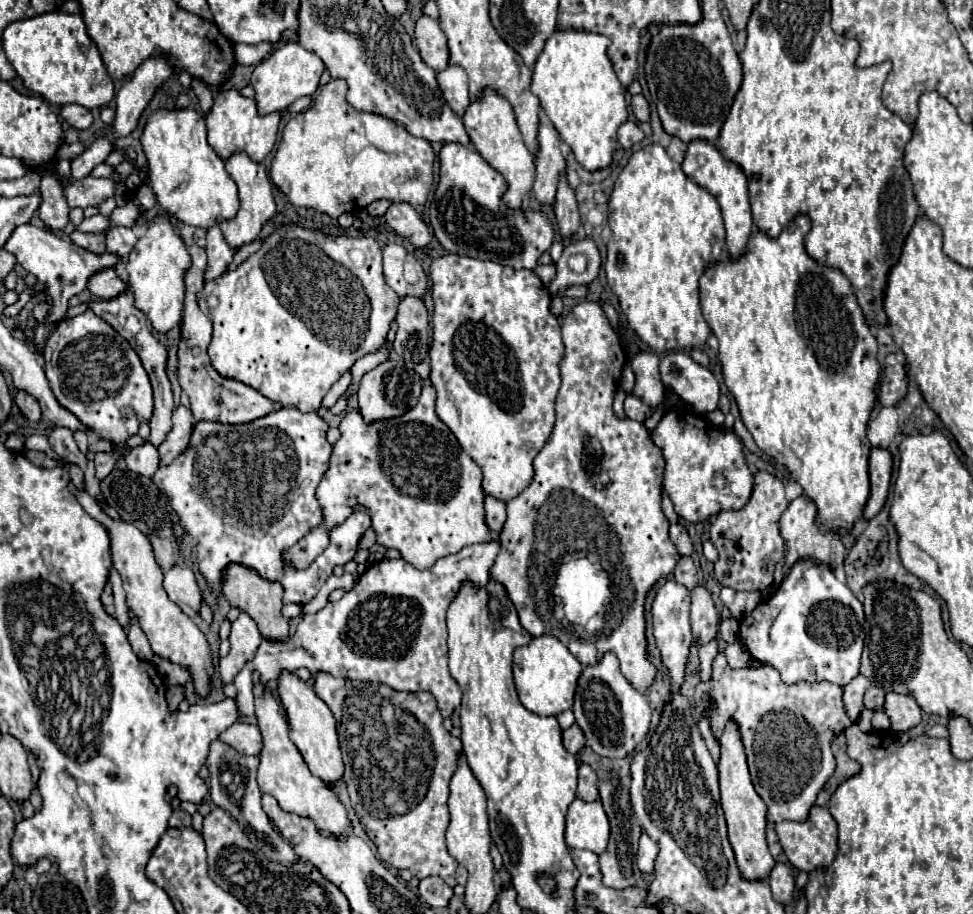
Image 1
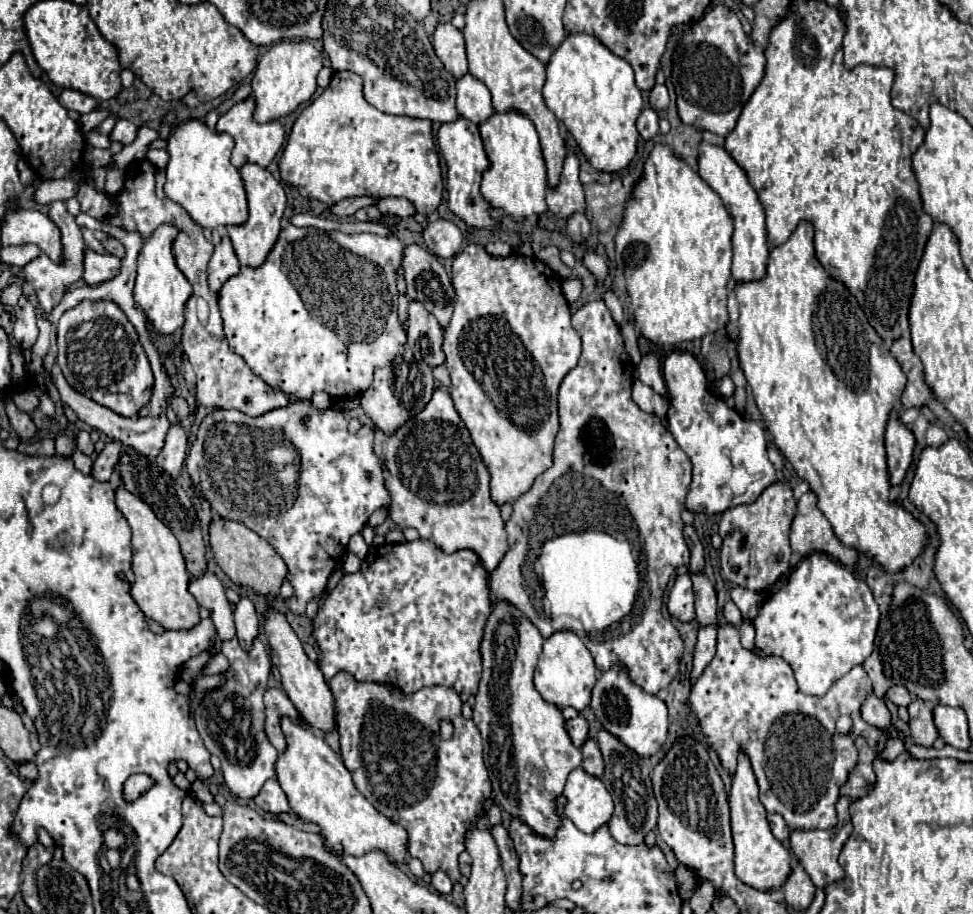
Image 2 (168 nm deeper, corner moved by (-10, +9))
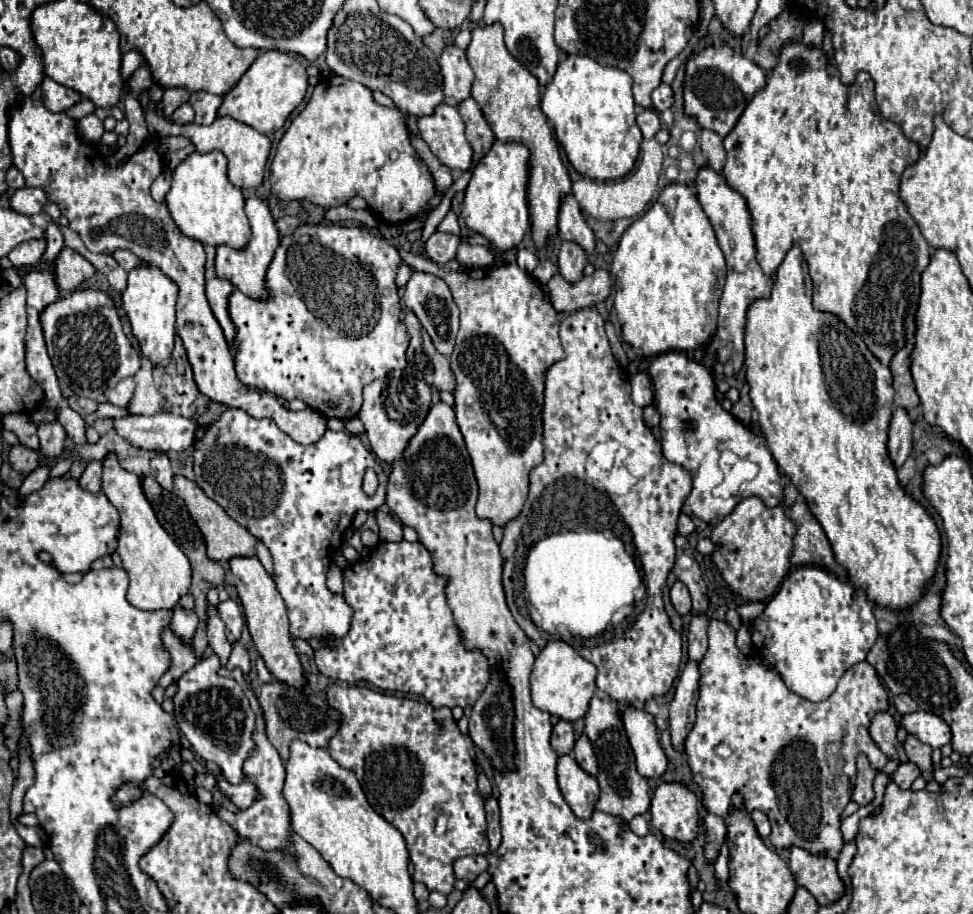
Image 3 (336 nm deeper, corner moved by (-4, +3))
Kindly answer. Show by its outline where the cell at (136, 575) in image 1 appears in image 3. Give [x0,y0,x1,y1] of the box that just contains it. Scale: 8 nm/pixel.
[102,454,190,610]

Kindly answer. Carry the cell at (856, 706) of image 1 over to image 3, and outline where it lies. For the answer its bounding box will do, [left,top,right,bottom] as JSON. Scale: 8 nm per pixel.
[870,712,908,762]

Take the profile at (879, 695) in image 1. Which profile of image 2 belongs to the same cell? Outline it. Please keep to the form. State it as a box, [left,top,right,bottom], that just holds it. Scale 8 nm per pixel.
[886,686,912,706]

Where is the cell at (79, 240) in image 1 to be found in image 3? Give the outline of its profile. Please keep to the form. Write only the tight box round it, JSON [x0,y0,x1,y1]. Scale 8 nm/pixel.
[114,250,148,272]

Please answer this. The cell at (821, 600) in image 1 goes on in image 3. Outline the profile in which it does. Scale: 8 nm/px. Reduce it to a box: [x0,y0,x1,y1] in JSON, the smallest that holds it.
[752,566,878,702]

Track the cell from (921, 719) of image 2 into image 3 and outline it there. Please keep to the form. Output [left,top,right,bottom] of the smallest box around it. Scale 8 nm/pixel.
[904,736,934,782]

